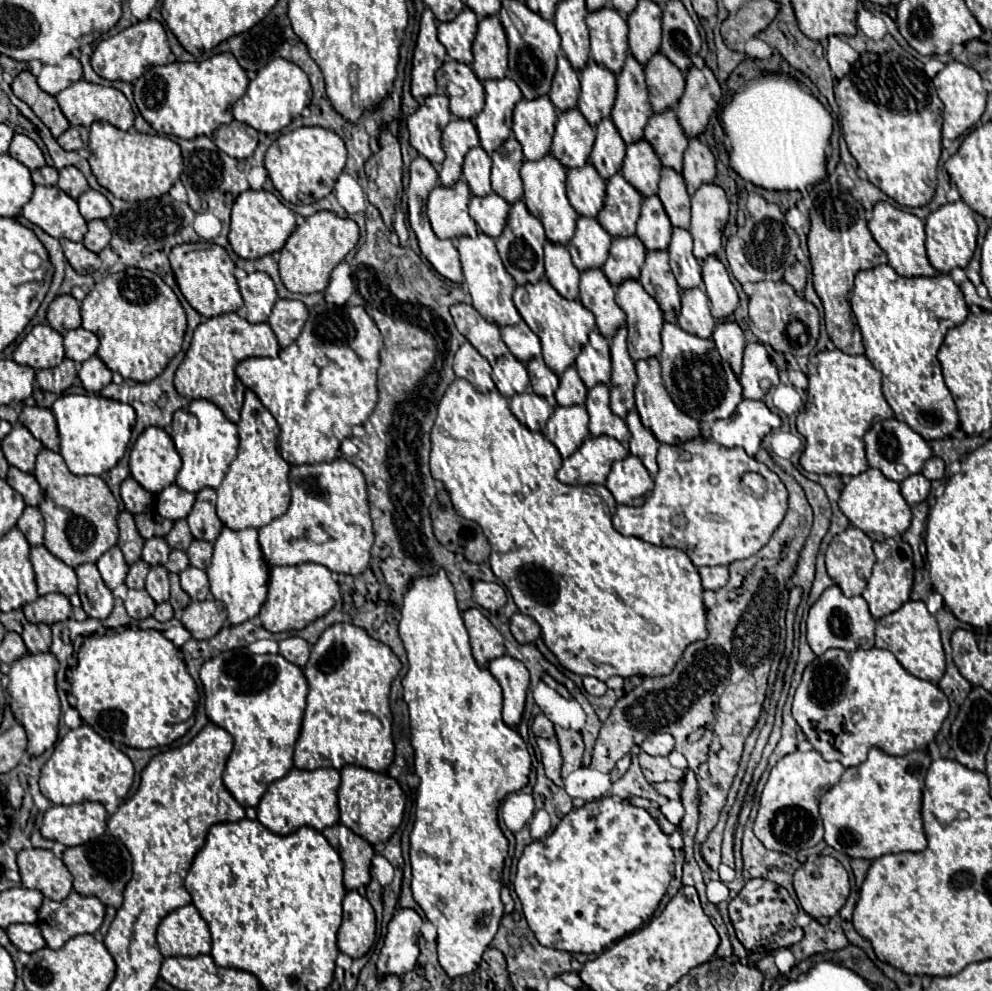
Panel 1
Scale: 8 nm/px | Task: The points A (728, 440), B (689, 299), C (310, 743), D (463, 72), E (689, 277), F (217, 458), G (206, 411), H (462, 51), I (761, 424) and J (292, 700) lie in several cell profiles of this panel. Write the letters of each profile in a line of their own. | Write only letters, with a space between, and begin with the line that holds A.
A I
B
C
D
E
F G
H
J

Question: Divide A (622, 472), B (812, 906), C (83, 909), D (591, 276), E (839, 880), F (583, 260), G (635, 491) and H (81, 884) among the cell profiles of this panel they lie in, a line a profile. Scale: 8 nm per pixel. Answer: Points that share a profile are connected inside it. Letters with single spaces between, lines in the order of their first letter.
A G
B E
C
D
F
H

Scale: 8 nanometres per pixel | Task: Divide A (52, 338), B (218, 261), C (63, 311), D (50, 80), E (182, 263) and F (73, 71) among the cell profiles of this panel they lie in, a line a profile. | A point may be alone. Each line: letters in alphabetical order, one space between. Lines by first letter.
A
B E
C
D F

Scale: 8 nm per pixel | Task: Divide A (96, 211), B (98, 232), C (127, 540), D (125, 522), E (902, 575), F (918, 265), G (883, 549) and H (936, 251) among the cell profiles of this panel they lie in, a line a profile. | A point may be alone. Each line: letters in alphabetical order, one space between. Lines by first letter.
A
B
C D
E G
F
H

